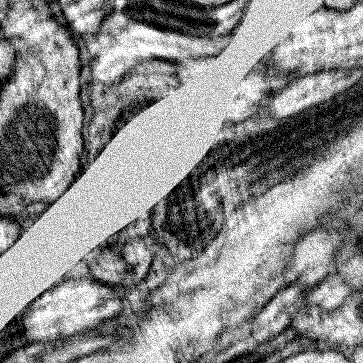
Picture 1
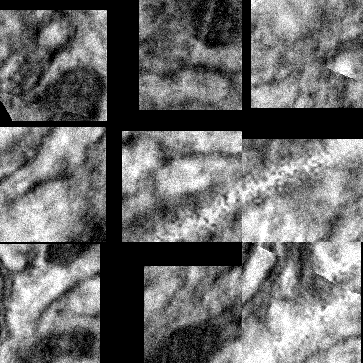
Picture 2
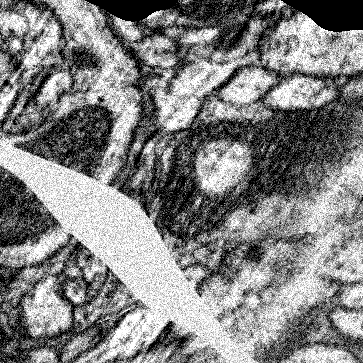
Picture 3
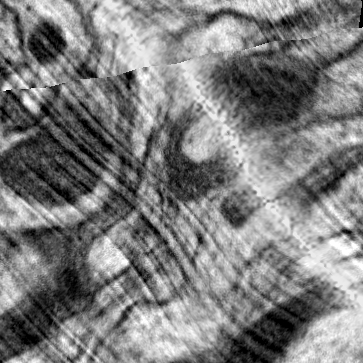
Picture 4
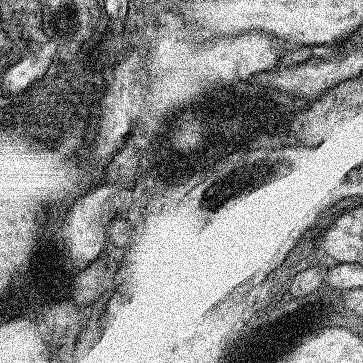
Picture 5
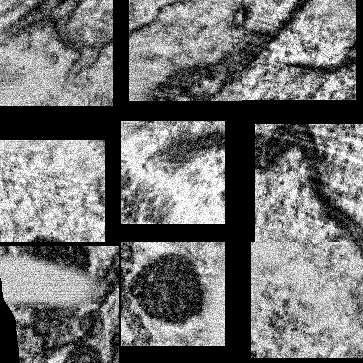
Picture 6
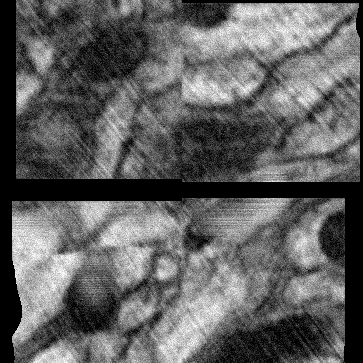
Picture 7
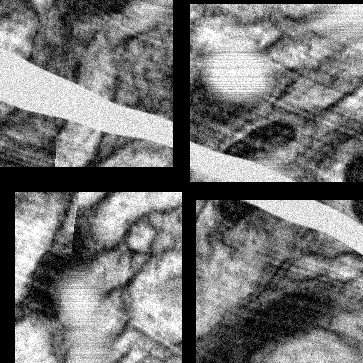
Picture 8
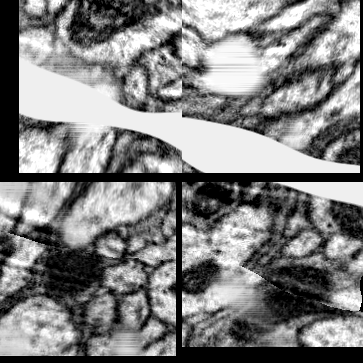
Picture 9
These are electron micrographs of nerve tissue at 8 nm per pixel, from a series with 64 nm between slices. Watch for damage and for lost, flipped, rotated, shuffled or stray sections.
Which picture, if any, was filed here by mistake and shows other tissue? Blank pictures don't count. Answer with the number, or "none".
6

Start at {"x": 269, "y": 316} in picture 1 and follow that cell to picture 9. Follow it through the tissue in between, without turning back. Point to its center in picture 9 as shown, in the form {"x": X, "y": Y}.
{"x": 308, "y": 243}

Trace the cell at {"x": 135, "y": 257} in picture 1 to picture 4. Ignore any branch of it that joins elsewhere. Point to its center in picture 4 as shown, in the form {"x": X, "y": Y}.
{"x": 148, "y": 195}

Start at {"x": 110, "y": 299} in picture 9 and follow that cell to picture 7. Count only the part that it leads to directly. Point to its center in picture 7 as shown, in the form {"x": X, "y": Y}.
{"x": 104, "y": 350}

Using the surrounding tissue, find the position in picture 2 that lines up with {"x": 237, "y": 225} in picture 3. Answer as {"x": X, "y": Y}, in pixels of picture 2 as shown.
{"x": 282, "y": 17}

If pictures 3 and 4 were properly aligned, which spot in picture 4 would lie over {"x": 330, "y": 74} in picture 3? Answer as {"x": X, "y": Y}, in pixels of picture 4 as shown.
{"x": 264, "y": 17}

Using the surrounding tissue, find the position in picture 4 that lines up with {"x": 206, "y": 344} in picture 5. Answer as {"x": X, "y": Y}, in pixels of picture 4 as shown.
{"x": 204, "y": 329}

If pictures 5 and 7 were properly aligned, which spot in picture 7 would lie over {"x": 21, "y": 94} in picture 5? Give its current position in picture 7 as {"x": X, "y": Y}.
{"x": 25, "y": 114}

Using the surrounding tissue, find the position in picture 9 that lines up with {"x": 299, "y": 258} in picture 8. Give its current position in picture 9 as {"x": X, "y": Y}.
{"x": 281, "y": 239}

